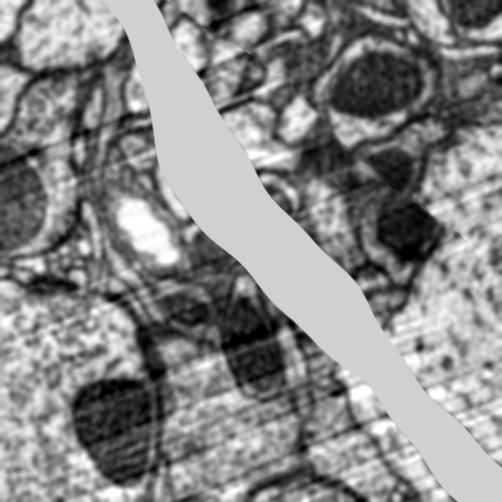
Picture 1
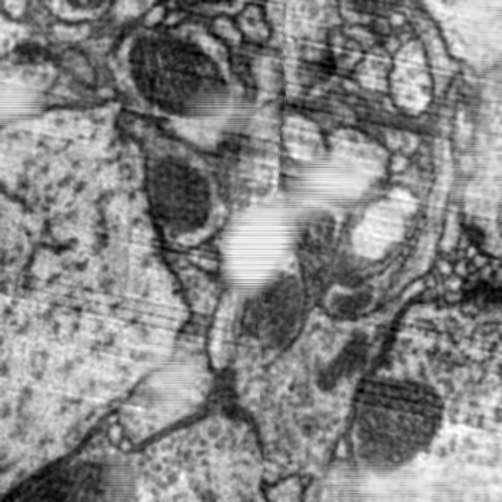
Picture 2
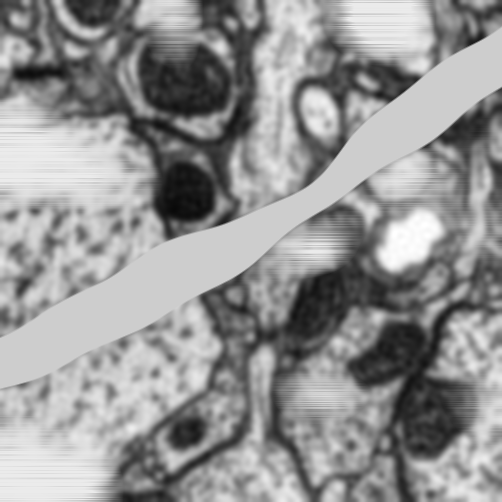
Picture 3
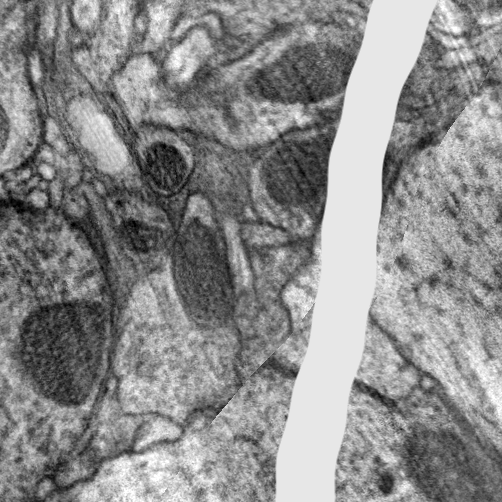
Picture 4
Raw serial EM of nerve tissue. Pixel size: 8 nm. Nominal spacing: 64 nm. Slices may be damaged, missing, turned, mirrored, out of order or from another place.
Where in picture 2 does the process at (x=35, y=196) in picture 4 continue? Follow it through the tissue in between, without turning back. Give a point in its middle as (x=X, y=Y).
(x=455, y=283)

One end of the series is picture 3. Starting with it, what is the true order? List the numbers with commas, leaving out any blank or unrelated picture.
3, 2, 1, 4

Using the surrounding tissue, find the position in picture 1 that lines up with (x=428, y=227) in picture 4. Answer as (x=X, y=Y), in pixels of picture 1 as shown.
(x=445, y=314)

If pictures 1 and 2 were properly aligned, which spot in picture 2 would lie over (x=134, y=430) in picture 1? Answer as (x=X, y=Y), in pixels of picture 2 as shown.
(x=376, y=420)

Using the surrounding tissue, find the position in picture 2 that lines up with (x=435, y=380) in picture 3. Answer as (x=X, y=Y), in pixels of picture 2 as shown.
(x=393, y=384)

